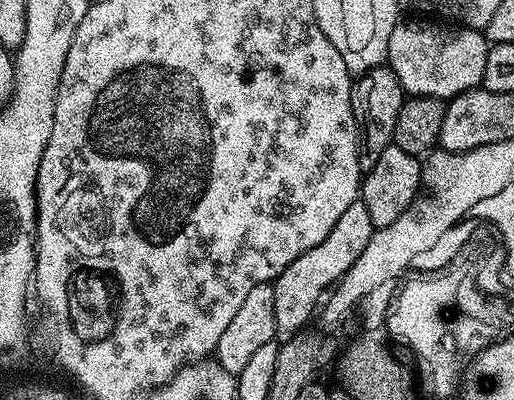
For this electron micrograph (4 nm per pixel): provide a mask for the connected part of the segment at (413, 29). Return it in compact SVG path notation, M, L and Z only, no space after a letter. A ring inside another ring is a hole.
M412 17L409 23L397 22L394 33L390 33L386 63L409 96L425 95L447 101L483 84L489 46L489 40L479 30Z

